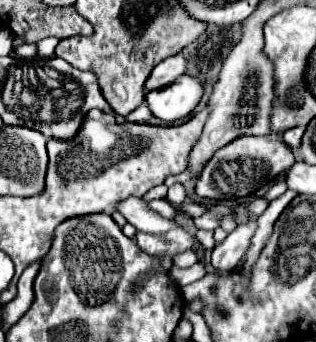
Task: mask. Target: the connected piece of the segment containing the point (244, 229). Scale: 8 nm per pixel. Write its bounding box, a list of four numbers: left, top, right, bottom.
[211,219,257,273]

